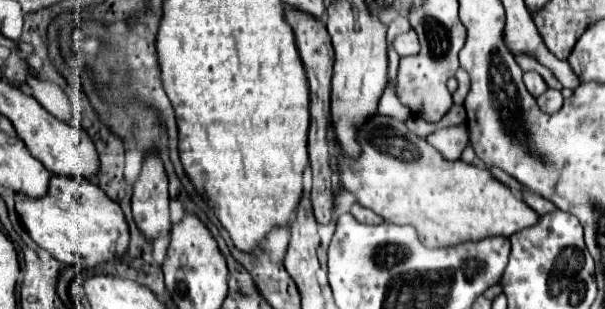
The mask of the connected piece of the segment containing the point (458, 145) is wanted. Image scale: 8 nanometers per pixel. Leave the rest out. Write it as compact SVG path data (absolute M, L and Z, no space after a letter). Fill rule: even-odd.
M459 125L459 127L439 129L439 131L431 133L427 137L427 141L443 155L443 159L455 161L461 157L461 151L467 147L469 135L467 135L467 129L463 125Z

